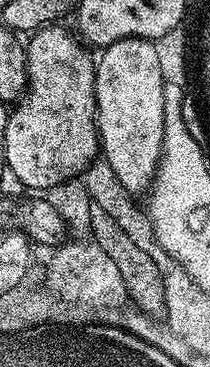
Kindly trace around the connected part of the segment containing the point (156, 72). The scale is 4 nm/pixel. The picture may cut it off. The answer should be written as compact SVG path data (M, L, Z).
M126 37L106 46L98 54L95 66L95 115L99 130L102 160L112 168L112 175L119 181L119 188L128 194L146 194L155 182L159 160L163 158L163 136L165 135L165 91L161 66L156 50L144 44L140 37Z

